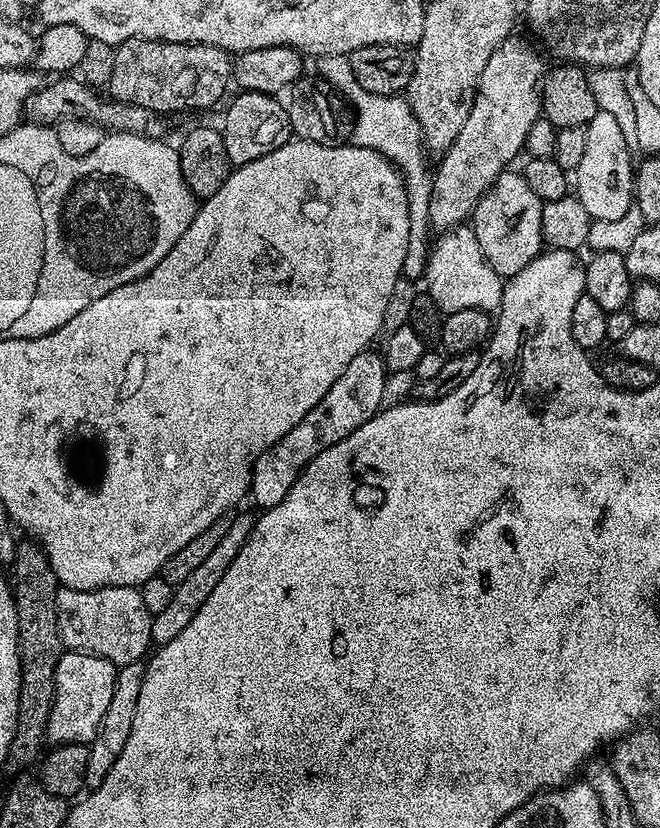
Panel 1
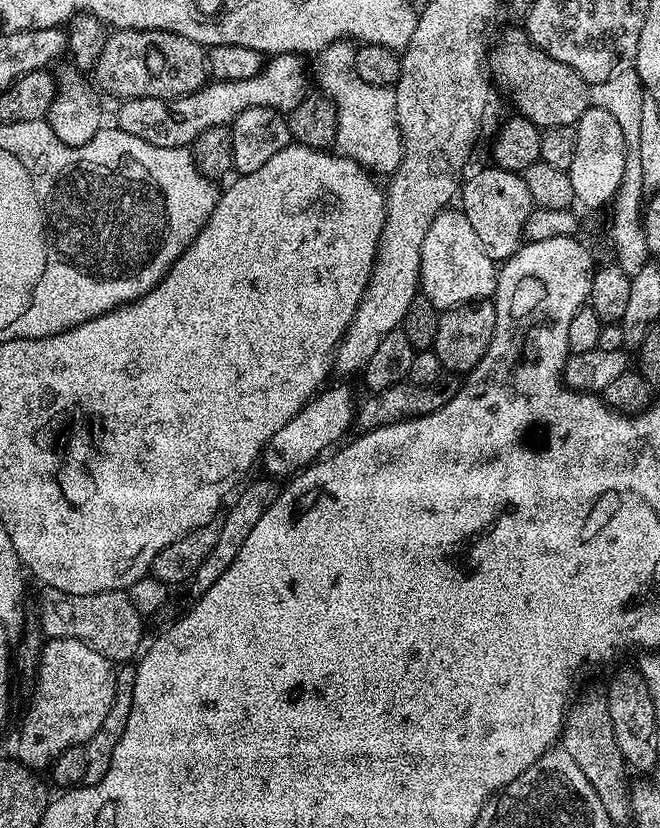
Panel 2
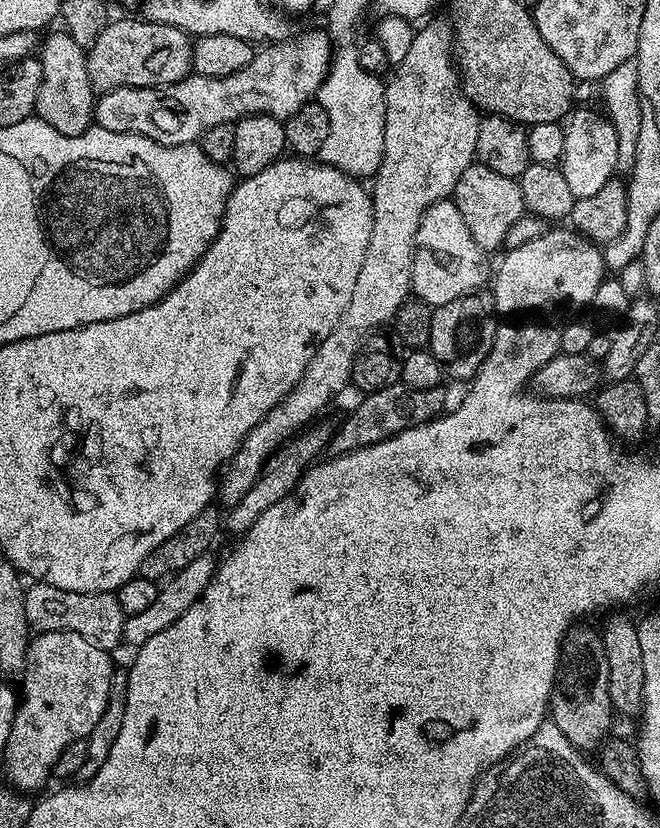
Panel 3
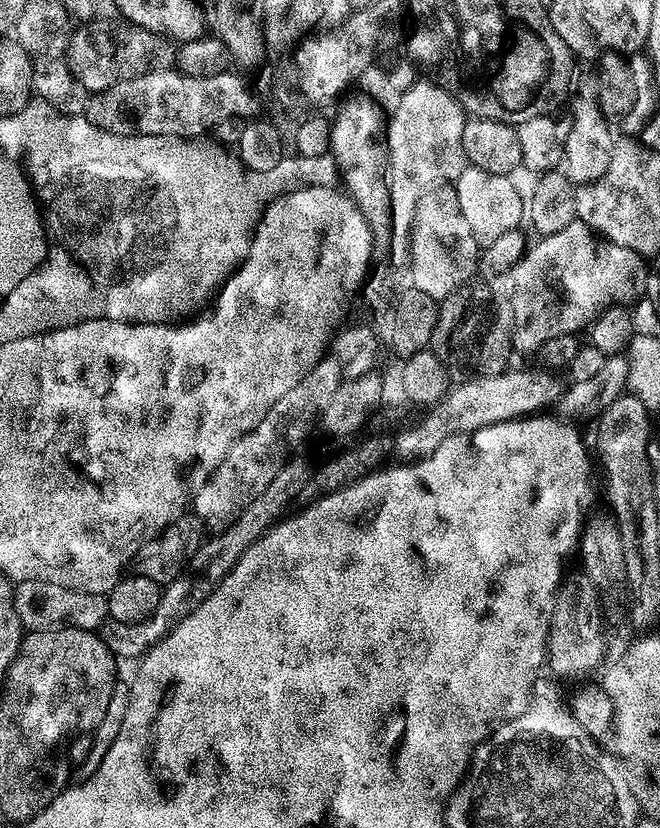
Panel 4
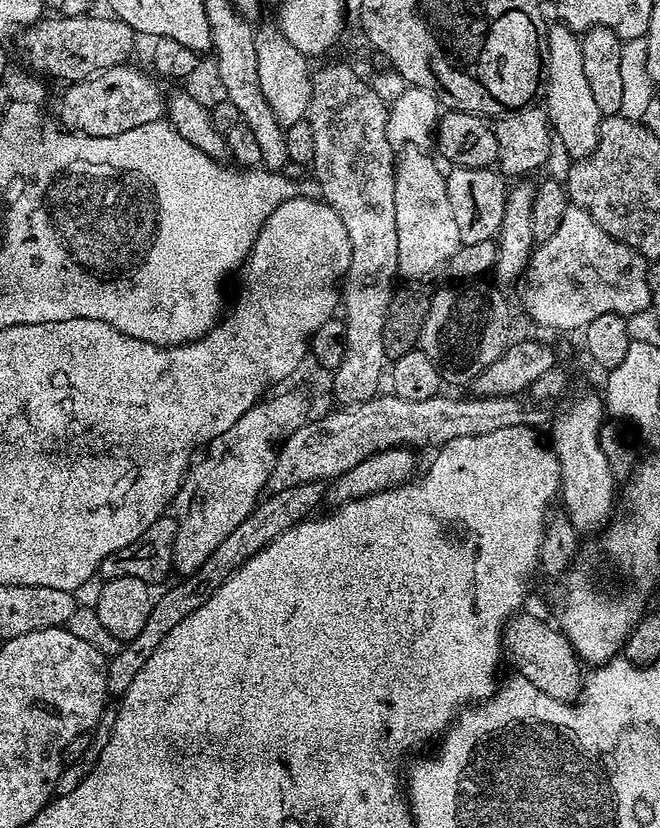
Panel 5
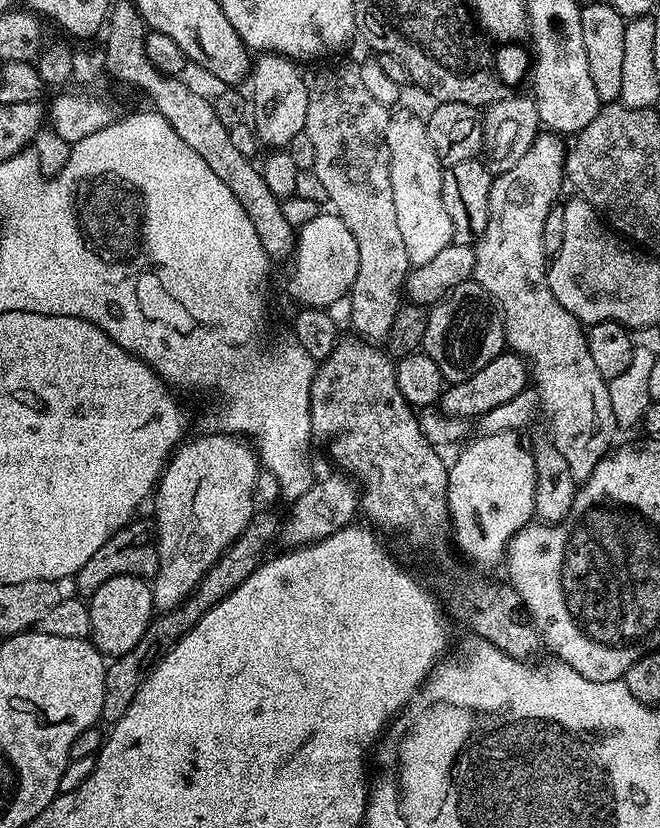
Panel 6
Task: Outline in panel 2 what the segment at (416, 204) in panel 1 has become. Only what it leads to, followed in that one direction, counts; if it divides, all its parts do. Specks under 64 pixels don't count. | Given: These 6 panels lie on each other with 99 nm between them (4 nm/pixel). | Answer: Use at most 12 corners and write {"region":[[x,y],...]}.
{"region":[[357,45],[315,53],[335,151],[377,177],[404,157],[396,94],[362,82]]}

